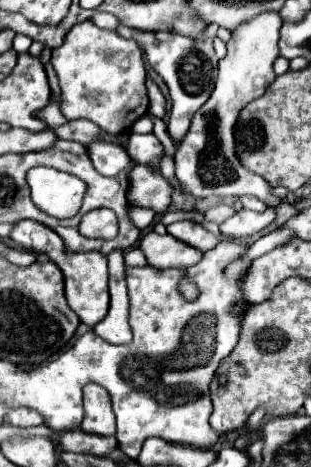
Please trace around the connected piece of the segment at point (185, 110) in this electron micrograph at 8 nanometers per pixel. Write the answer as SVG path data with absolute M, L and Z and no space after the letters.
M122 24L118 26L120 36L138 38L144 44L148 64L162 76L162 80L166 82L166 86L170 90L172 110L170 110L170 118L168 118L168 134L176 144L182 142L182 138L186 136L186 130L190 126L190 118L210 98L210 94L214 90L214 74L218 68L218 58L216 58L212 42L216 38L216 30L218 30L218 26L210 24L204 30L202 38L188 38L188 36L176 34L176 32L140 32L140 30L126 28Z

